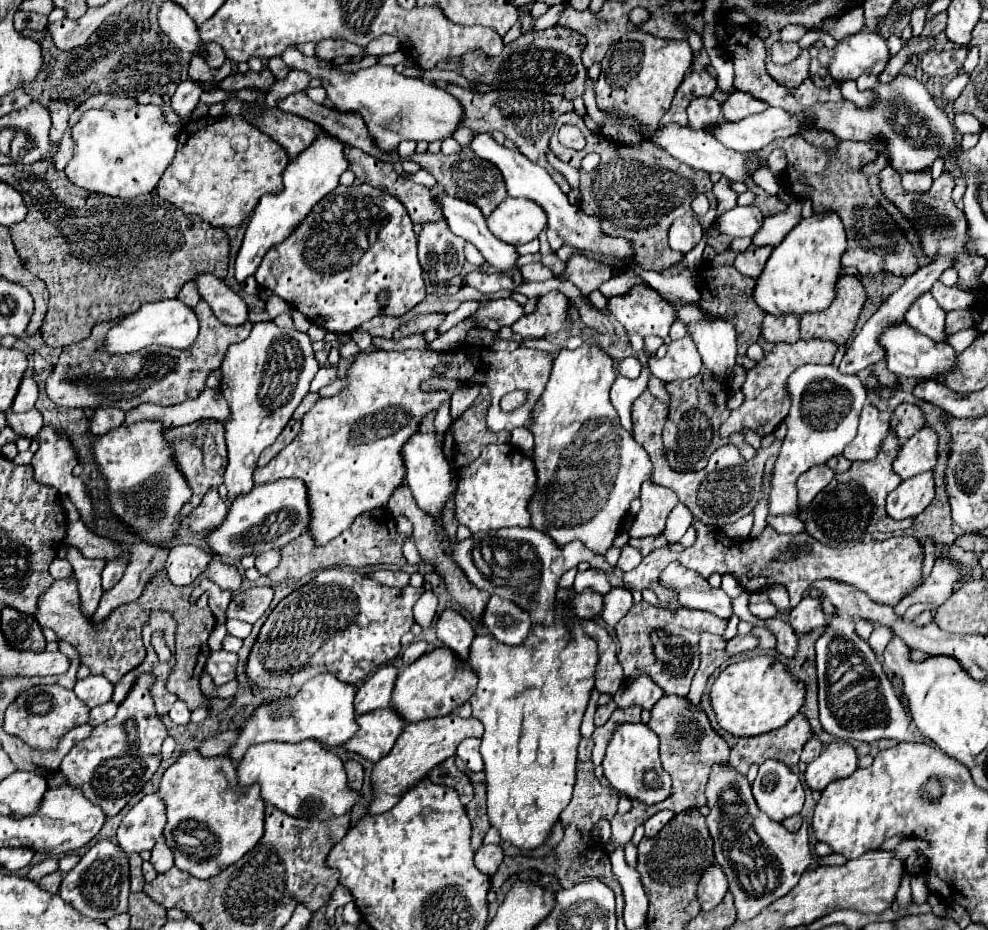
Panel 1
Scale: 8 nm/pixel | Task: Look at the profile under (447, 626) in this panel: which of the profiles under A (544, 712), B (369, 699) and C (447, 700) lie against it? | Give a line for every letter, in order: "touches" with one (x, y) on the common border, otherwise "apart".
A: touches (469, 647)
B: apart
C: touches (453, 652)

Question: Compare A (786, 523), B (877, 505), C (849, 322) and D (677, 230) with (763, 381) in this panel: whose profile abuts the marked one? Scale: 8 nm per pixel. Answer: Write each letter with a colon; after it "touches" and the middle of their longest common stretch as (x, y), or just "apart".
A: apart
B: apart
C: touches (821, 339)
D: apart

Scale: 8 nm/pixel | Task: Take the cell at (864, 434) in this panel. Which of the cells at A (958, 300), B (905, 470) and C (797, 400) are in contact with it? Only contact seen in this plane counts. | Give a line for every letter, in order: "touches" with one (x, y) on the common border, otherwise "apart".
A: apart
B: apart
C: touches (857, 428)

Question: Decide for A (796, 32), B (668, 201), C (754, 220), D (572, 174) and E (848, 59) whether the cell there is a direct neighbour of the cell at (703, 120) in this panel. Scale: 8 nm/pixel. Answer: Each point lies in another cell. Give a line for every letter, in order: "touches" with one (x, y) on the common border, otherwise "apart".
A: apart
B: apart
C: apart
D: apart
E: apart

